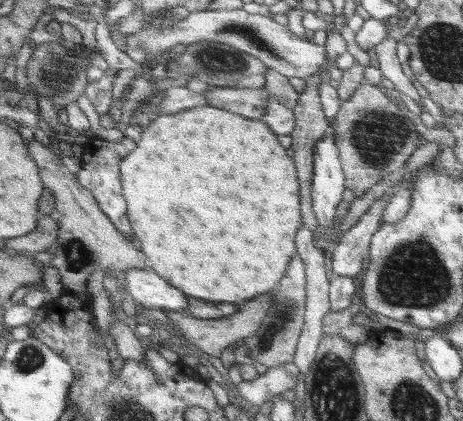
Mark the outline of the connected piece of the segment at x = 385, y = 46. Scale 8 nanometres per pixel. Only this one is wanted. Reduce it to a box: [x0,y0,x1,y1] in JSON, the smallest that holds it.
[374,19,425,110]

